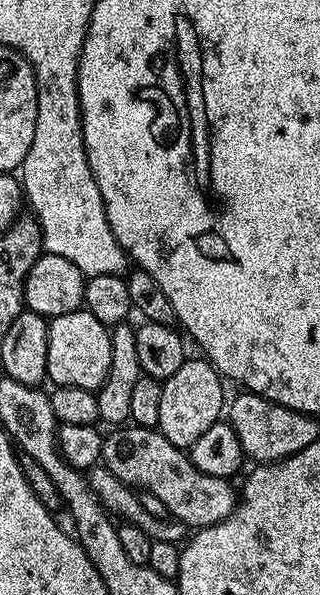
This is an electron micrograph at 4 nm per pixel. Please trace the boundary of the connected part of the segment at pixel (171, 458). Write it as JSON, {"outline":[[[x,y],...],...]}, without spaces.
{"outline":[[[124,425],[104,439],[100,458],[103,466],[133,489],[158,497],[169,516],[188,529],[218,525],[228,519],[238,502],[238,491],[222,477],[210,477],[193,465],[181,448],[175,447],[158,429]]]}

